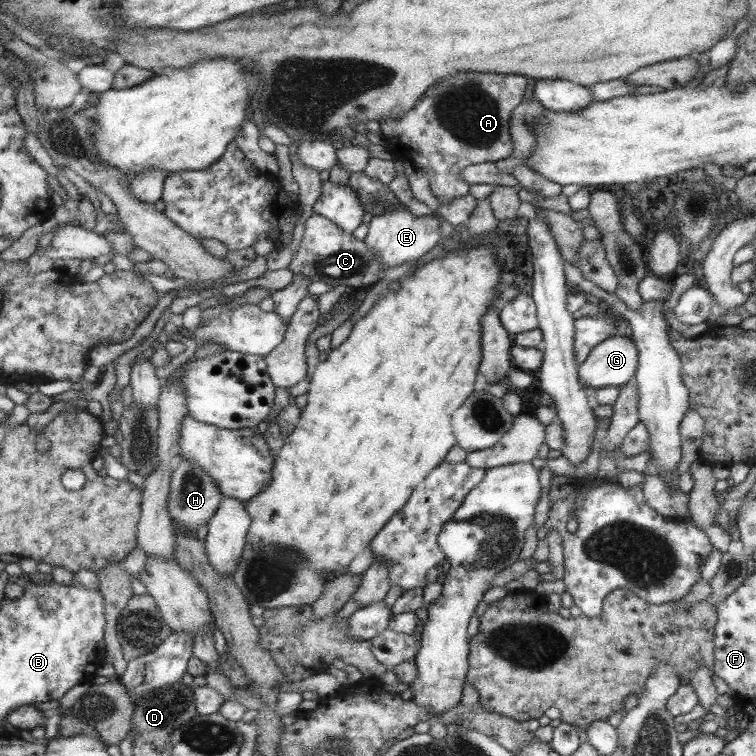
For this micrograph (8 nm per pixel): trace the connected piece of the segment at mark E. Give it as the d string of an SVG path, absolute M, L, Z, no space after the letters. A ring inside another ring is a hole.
M400 206L394 209L394 212L373 217L369 222L368 231L362 239L373 252L380 257L383 270L405 264L405 262L414 263L419 256L429 252L437 241L441 238L441 230L438 220L431 216L414 217L405 208Z

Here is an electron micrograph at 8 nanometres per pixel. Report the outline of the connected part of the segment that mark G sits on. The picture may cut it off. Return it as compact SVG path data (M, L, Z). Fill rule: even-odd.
M609 336L596 344L580 368L581 384L589 388L620 387L638 370L638 352L626 336Z

